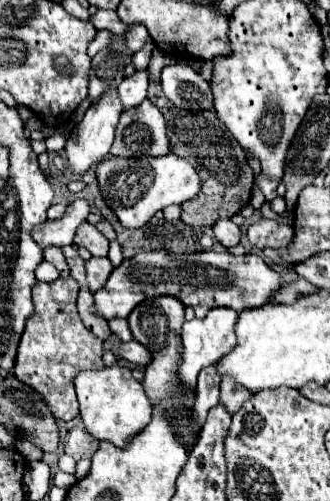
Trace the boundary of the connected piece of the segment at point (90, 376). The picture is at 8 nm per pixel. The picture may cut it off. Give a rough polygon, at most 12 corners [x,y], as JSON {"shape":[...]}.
{"shape":[[131,369],[75,377],[85,429],[123,447],[151,421]]}

